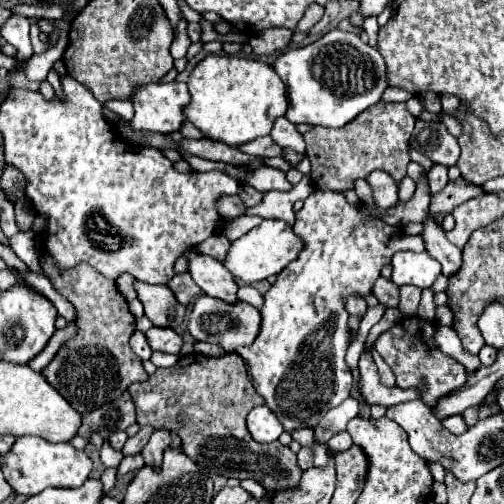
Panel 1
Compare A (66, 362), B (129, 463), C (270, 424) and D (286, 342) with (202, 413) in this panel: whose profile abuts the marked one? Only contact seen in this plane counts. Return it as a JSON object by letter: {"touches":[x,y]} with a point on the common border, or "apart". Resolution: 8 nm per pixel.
{"A":{"touches":[136,382]},"B":{"touches":[133,453]},"C":{"touches":[249,431]},"D":{"touches":[250,377]}}

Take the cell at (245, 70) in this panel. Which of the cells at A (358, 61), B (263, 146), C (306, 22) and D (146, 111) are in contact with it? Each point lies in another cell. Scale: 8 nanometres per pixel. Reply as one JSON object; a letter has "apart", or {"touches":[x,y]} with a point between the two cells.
{"A":{"touches":[285,86]},"B":{"touches":[253,139]},"C":"apart","D":{"touches":[189,103]}}

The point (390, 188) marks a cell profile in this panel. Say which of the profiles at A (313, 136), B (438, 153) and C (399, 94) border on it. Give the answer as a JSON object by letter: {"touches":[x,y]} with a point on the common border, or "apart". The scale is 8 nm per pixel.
{"A":{"touches":[384,173]},"B":"apart","C":"apart"}

